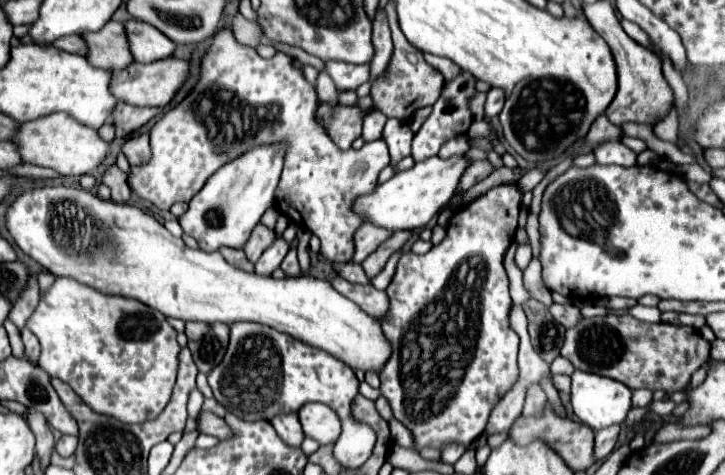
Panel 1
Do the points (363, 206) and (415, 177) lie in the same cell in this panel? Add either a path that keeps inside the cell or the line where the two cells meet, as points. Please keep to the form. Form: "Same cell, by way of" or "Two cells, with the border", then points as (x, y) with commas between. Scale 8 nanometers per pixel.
Same cell, by way of (416, 184)

